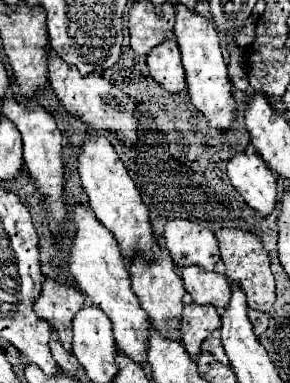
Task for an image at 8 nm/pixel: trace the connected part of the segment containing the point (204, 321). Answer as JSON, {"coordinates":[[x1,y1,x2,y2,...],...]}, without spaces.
{"coordinates":[[192,302,184,304,180,328,182,328,184,348,196,360,204,338,220,328,218,308,214,308,212,304,204,304,204,306,196,306]]}

